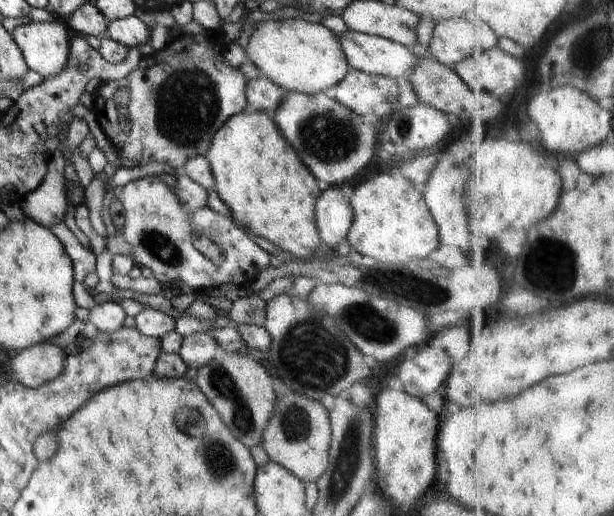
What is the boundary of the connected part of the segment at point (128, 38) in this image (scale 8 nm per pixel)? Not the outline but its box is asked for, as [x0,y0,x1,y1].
[106,16,151,48]

